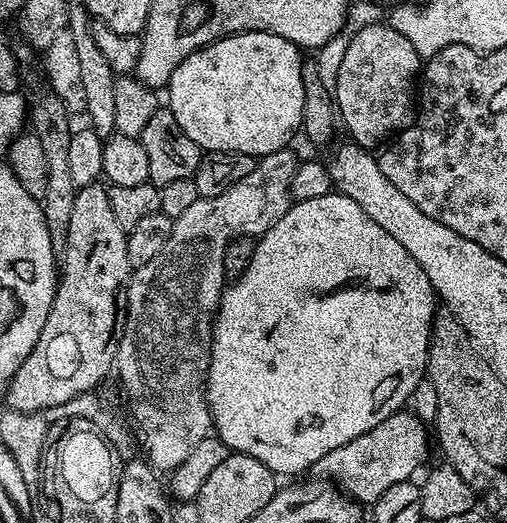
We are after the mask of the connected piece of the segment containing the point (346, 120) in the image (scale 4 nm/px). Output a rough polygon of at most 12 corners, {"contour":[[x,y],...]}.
{"contour":[[389,23],[351,35],[333,90],[351,141],[403,127],[421,68]]}

